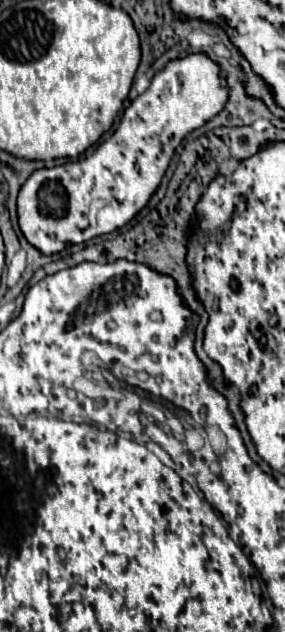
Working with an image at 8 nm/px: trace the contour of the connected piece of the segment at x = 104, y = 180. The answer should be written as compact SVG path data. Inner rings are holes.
M196 53L184 59L170 61L160 73L156 73L146 93L138 95L124 111L122 121L114 131L112 139L106 139L106 143L102 143L90 157L76 163L70 161L52 169L38 169L28 177L18 195L18 225L26 241L42 255L54 255L70 245L90 241L98 235L112 233L114 229L126 225L140 209L146 207L146 203L158 189L180 141L190 131L202 127L206 121L218 115L226 105L226 99L228 89L220 81L220 69L206 55Z

